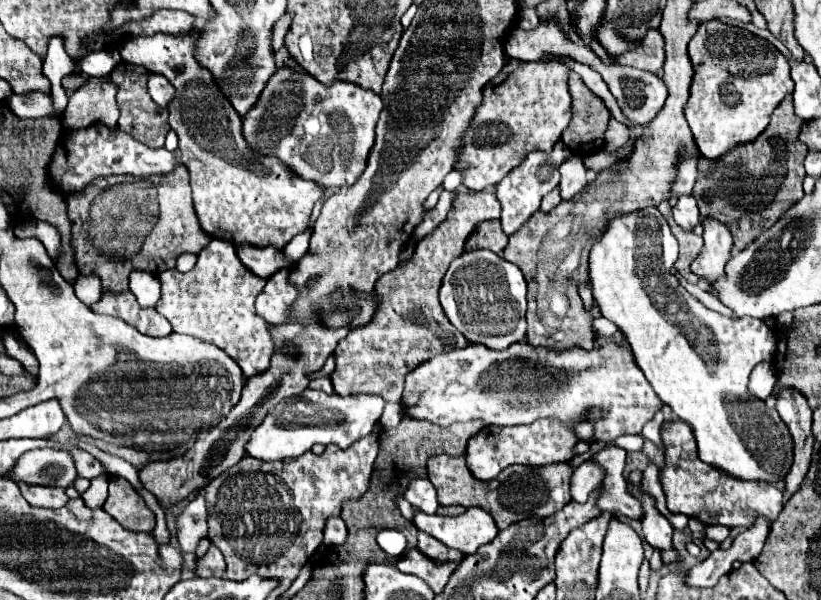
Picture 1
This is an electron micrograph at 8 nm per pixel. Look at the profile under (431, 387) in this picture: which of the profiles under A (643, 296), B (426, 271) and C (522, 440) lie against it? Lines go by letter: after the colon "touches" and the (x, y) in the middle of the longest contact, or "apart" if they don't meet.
A: touches (648, 381)
B: touches (426, 361)
C: touches (537, 420)

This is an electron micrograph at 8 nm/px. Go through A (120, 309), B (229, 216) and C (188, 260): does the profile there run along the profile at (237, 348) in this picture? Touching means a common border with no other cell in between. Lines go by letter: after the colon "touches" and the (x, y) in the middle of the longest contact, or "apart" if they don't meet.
A: touches (164, 317)
B: touches (225, 239)
C: touches (190, 269)

